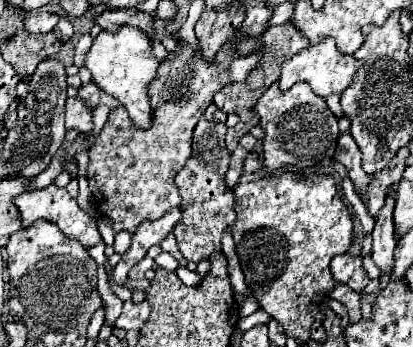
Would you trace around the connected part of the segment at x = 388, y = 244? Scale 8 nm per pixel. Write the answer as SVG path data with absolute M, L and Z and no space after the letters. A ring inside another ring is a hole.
M393 194L387 196L385 206L375 218L375 228L373 228L373 262L383 274L391 274L391 264L395 262L395 222L393 222L393 208L395 208L395 198Z

